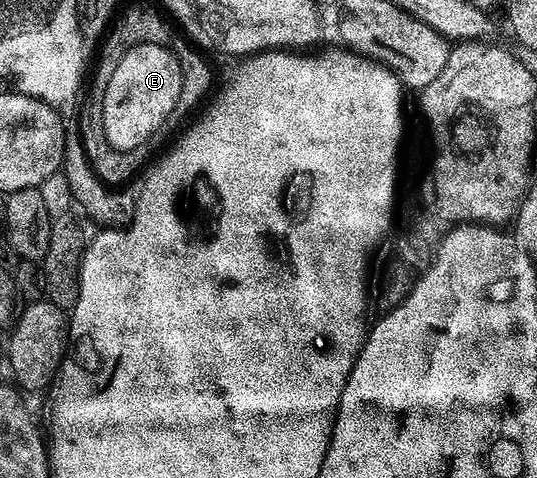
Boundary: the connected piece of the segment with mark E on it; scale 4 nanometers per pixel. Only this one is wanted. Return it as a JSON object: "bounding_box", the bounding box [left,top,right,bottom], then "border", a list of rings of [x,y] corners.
{"bounding_box":[103,43,181,151],"border":[[[144,43],[131,49],[115,65],[103,97],[103,133],[116,151],[137,151],[158,130],[164,128],[181,92],[181,63],[168,46]]]}

